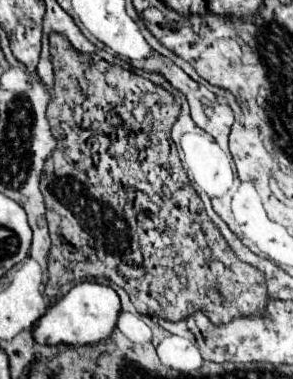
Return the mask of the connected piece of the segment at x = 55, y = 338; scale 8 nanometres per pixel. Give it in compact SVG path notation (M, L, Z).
M82 282L74 286L66 296L62 296L58 302L54 302L34 324L32 336L38 344L92 344L96 340L104 340L104 336L110 336L116 318L120 312L120 300L116 292L110 286L102 286L96 282Z

